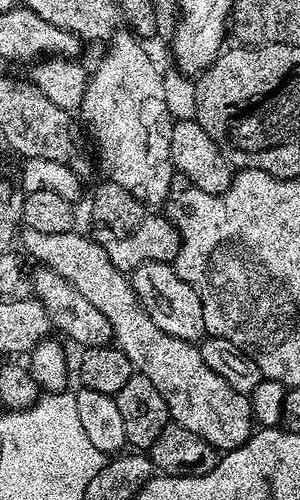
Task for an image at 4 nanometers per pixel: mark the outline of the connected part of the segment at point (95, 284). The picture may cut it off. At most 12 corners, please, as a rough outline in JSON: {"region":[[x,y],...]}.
{"region":[[79,233],[24,248],[109,320],[174,425],[220,452],[253,433],[250,397],[161,332],[130,277]]}

